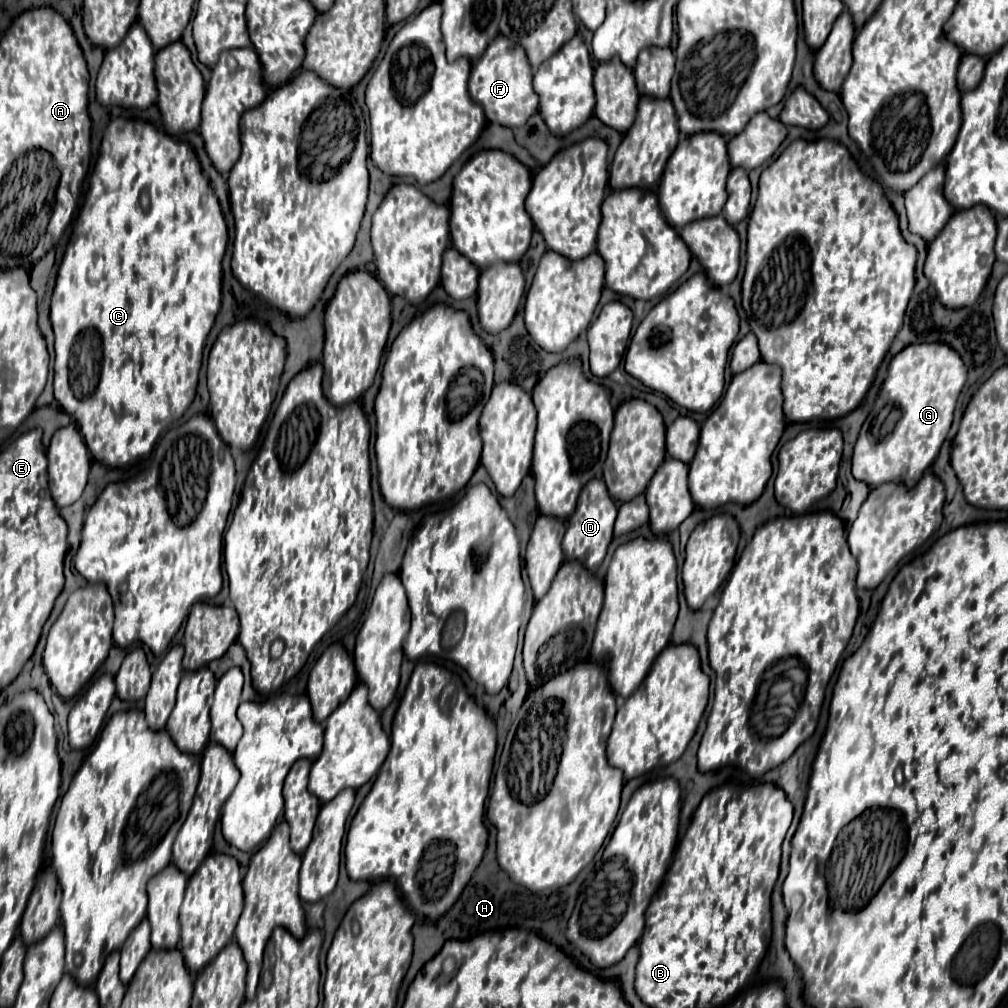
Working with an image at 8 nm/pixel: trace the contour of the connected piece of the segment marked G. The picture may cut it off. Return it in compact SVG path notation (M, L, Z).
M939 342L905 346L889 364L875 406L859 432L853 452L853 476L869 486L887 480L915 484L939 454L965 380L967 368L951 346Z

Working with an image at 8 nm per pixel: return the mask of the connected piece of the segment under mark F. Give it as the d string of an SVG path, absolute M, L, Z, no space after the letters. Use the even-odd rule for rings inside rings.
M497 36L487 46L479 62L475 62L471 68L469 96L473 102L481 104L489 122L509 128L523 126L529 120L529 116L537 112L539 106L539 96L533 90L533 74L525 50L509 42L505 36Z

